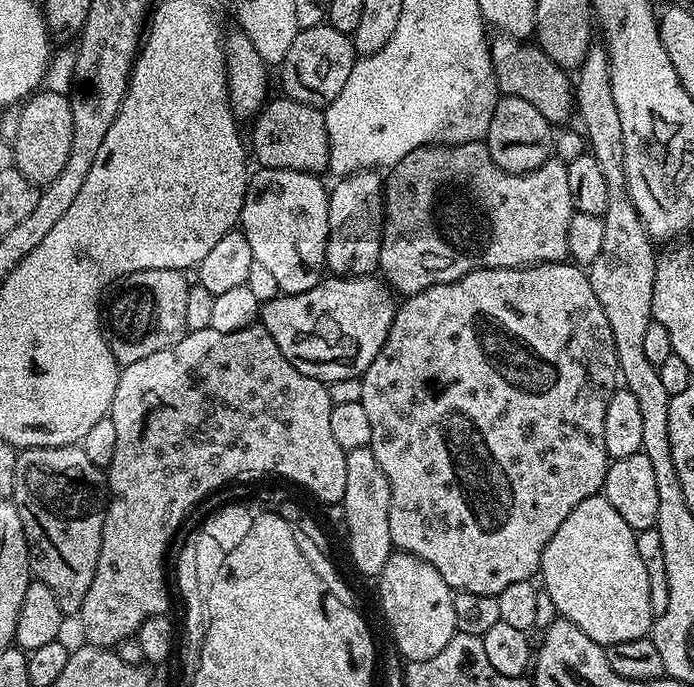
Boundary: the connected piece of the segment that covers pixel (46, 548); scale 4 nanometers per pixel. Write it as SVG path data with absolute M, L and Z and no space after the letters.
M80 444L22 448L17 451L14 488L10 499L24 523L33 577L54 590L54 598L58 598L58 606L64 611L65 617L75 617L82 610L82 602L86 602L86 592L90 590L90 582L94 582L94 570L102 550L104 516L108 512L110 499L105 469L94 466Z

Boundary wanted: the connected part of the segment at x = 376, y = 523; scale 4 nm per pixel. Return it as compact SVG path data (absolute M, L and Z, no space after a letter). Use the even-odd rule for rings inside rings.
M355 448L346 453L346 494L342 501L344 508L344 524L348 527L348 552L352 555L352 564L364 576L379 577L380 571L393 554L390 538L390 482L386 482L386 474L382 474L382 466L378 466L378 458L374 458L371 448Z

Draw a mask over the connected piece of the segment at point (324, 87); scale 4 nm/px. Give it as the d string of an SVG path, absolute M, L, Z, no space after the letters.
M327 22L301 28L279 69L284 83L283 95L303 104L327 106L342 94L342 86L346 86L346 78L350 78L350 70L357 59L356 46L349 33L334 30Z

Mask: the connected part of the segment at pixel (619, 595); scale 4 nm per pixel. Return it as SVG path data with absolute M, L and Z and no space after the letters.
M603 494L586 498L586 502L578 502L578 506L570 510L566 522L558 526L558 534L546 542L538 576L544 579L542 591L550 594L550 602L554 602L557 613L574 622L574 626L596 644L607 646L614 642L630 642L651 633L654 617L650 606L650 578L646 562L642 562L638 554L636 533Z

